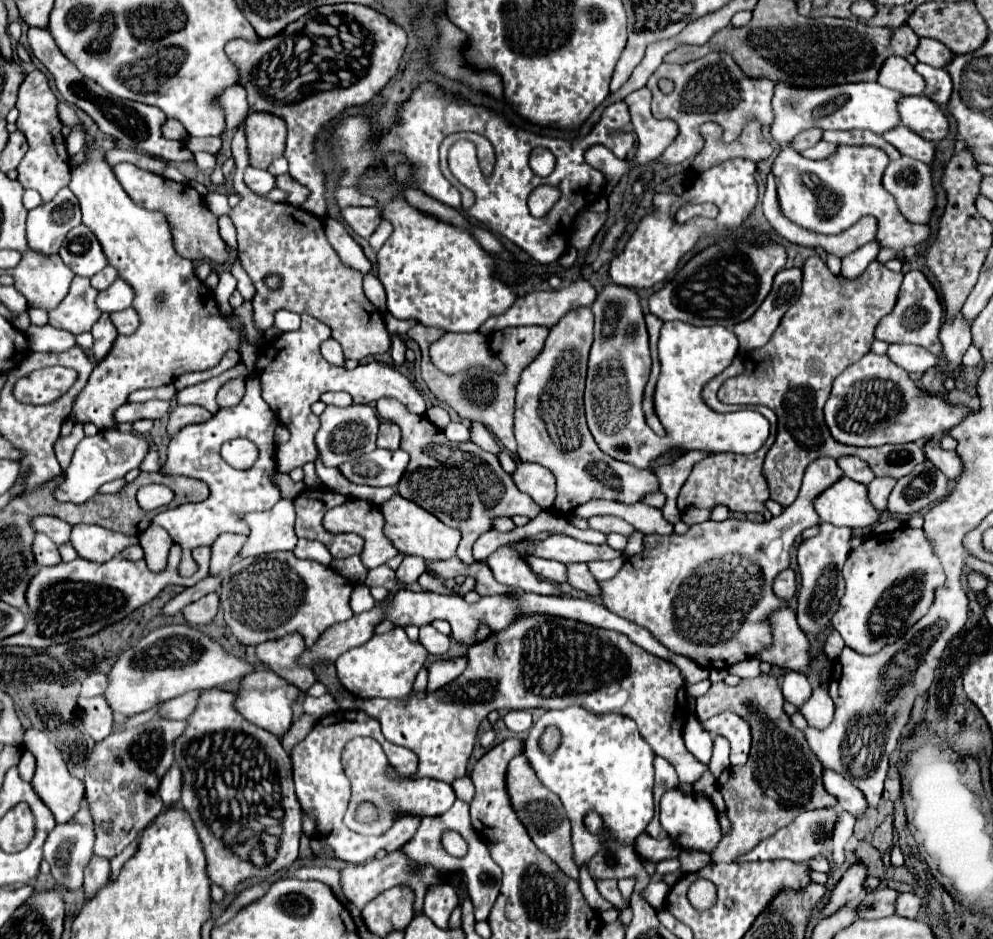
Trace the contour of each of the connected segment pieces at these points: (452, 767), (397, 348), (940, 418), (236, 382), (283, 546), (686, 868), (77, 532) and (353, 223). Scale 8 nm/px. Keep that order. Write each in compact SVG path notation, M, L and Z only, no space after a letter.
M522 615L520 619L514 619L510 627L488 635L484 641L468 649L468 665L464 673L436 693L422 691L402 699L358 699L360 711L366 711L382 723L382 733L390 743L408 747L418 755L420 765L416 779L432 777L444 783L452 783L468 773L466 767L476 743L478 723L490 711L532 707L564 709L570 705L580 705L594 713L622 713L632 717L638 723L640 735L650 743L654 753L674 765L680 783L694 783L708 769L704 763L694 759L682 743L682 729L690 711L680 669L650 655L622 633L570 619L558 619L554 615Z
M392 335L392 359L394 359L394 365L400 367L404 363L404 351L406 351L406 345L404 341L398 337L398 335Z
M866 353L834 379L824 417L832 437L854 447L878 447L886 443L910 443L926 437L940 437L944 431L962 423L974 409L956 405L944 397L920 391L902 367L890 361L888 355Z
M236 377L232 381L226 381L218 391L218 405L220 407L232 407L238 405L244 395L244 377Z
M280 499L266 513L244 515L250 525L250 537L240 552L240 558L258 557L272 551L292 551L296 547L294 505L292 499Z
M680 851L680 871L682 873L698 873L704 865L710 863L710 855L706 851Z
M74 525L70 543L78 551L80 557L94 561L94 563L106 563L112 557L120 555L122 549L128 545L134 545L138 539L126 537L116 531L102 529L100 525Z
M346 207L342 209L344 221L360 235L360 237L370 237L376 227L382 221L380 209L378 207Z

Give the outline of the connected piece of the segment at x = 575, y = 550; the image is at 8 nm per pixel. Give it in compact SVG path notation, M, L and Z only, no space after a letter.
M552 535L546 541L534 543L534 555L542 559L552 559L560 563L590 563L598 559L616 559L622 553L614 551L610 545L592 545L568 535Z

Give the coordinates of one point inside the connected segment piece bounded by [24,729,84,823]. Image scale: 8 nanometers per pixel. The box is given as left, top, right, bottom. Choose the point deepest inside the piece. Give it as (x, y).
(63, 793)

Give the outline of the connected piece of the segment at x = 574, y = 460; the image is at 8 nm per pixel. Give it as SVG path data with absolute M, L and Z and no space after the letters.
M578 307L568 311L552 329L546 339L542 353L522 371L522 385L518 385L516 393L516 441L518 441L518 457L524 463L538 463L548 467L556 479L556 499L554 507L558 513L566 515L576 507L584 505L590 499L610 499L626 505L640 503L648 493L656 493L660 489L658 477L652 469L636 469L630 463L622 463L618 459L610 459L610 455L602 453L600 447L594 443L594 437L588 431L586 417L584 417L584 381L586 381L586 363L588 351L592 345L592 329L594 329L594 315L590 307Z

